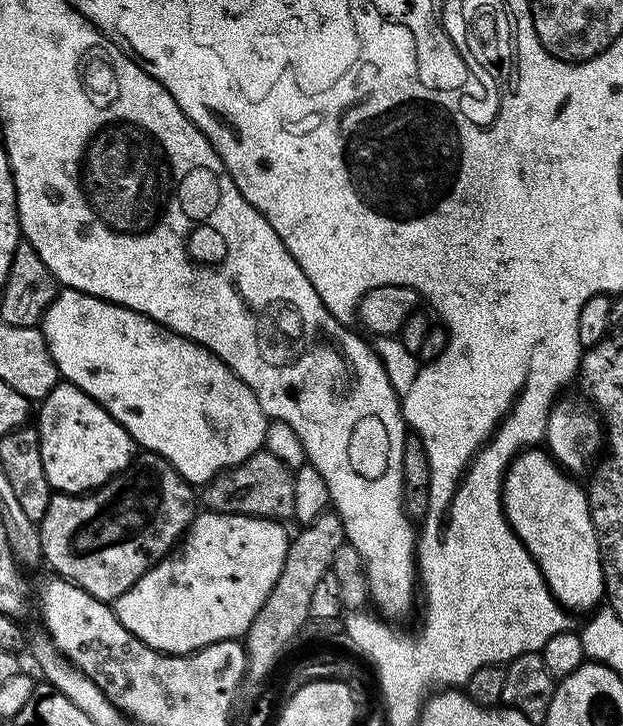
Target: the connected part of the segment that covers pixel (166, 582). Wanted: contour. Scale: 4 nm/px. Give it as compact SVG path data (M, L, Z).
M201 511L192 519L175 551L159 560L126 590L126 594L115 600L118 622L122 622L130 634L146 642L146 646L159 652L196 652L207 644L243 637L250 622L254 622L254 614L262 610L262 602L266 602L274 582L278 582L278 574L282 574L290 539L290 532L284 527L279 520L263 520L261 516Z

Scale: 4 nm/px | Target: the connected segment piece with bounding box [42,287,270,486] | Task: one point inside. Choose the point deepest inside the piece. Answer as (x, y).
(175, 397)

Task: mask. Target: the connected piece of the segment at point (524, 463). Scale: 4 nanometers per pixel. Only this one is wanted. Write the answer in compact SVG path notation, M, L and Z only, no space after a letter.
M529 446L524 451L516 453L507 472L504 473L504 516L516 537L524 543L526 550L534 558L556 602L573 613L587 613L605 599L604 571L592 511L588 505L588 493L568 477L571 475L561 468L547 451L539 452L540 450L539 447Z

